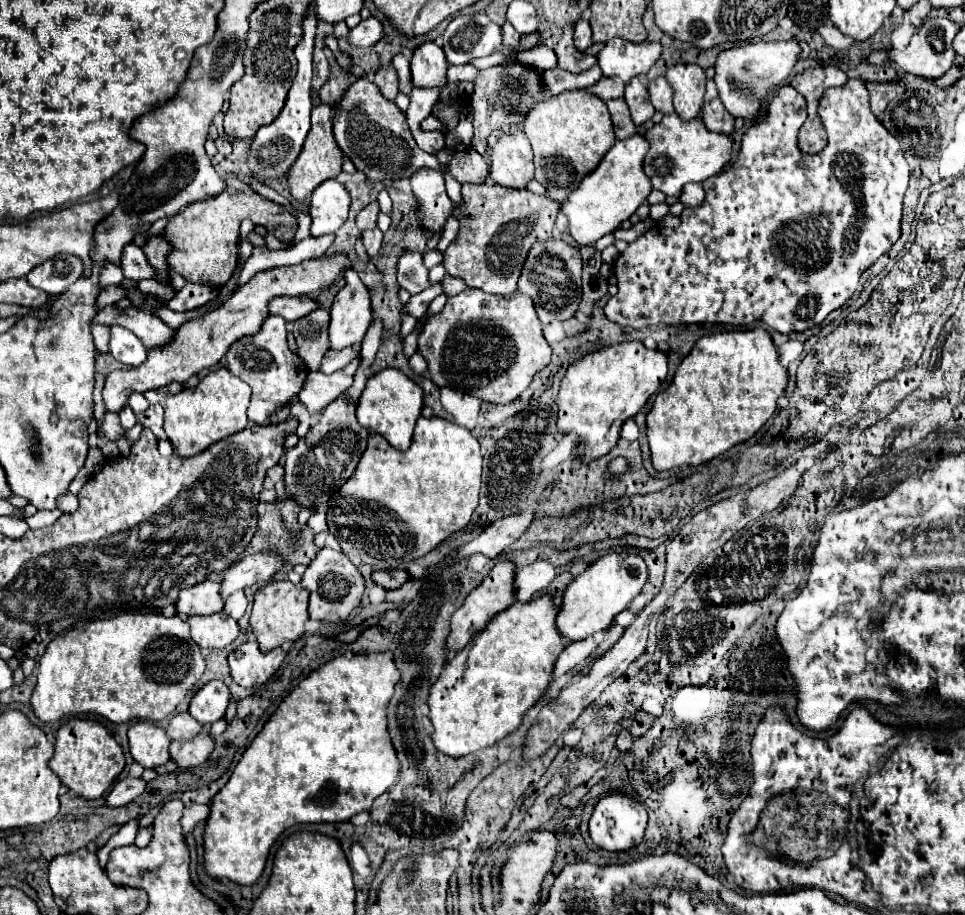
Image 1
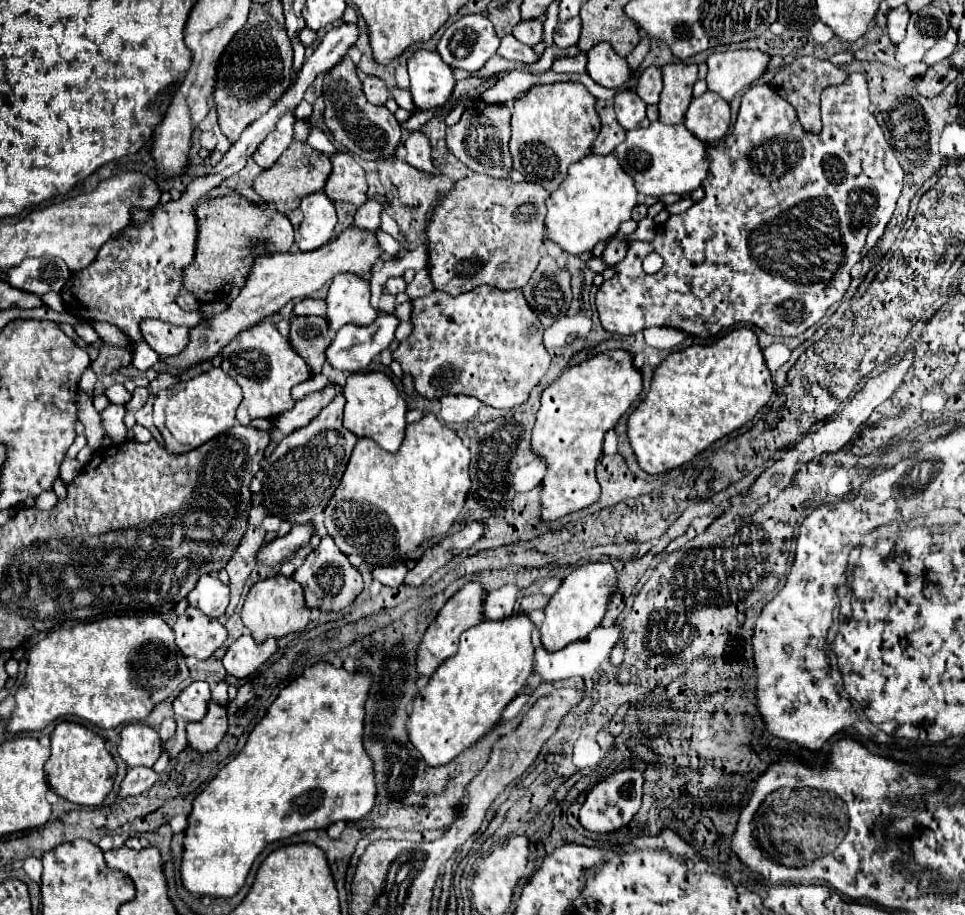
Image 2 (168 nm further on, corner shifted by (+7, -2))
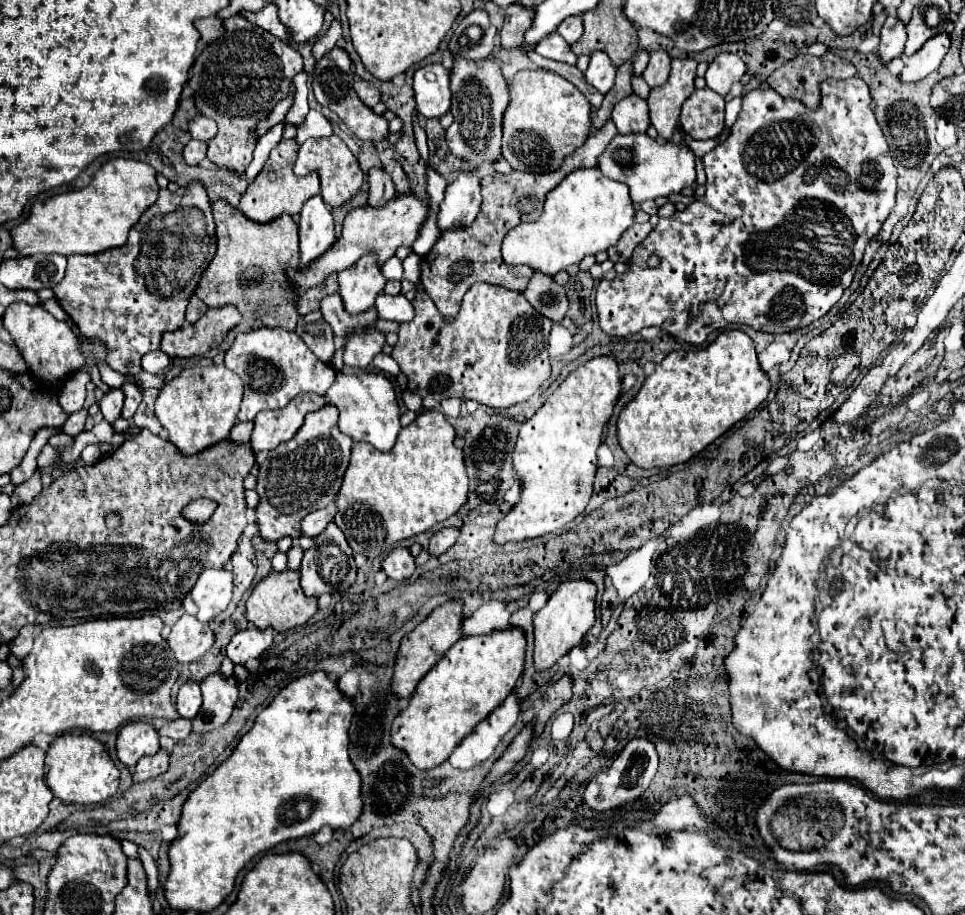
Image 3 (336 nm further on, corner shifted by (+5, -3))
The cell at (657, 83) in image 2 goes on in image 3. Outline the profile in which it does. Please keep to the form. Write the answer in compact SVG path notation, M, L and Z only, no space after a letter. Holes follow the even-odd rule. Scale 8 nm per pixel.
M659 49L659 51L651 53L649 65L643 71L643 79L647 81L649 87L659 87L659 85L663 85L667 81L669 71L671 71L671 57L669 57L667 51Z

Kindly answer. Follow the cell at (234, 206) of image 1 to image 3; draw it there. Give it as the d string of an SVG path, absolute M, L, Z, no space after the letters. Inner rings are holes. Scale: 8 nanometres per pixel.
M227 201L213 203L217 225L217 255L209 263L195 295L211 309L235 305L241 313L253 313L269 327L285 327L295 331L299 313L299 295L285 275L287 267L299 267L297 223L291 215L281 215L271 223L253 223Z

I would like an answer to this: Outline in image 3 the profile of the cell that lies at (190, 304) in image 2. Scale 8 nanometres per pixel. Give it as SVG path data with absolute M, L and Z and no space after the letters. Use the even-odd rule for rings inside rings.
M193 295L191 301L189 301L189 305L187 305L187 321L189 321L189 323L199 321L199 319L205 315L205 311L207 311L207 305Z

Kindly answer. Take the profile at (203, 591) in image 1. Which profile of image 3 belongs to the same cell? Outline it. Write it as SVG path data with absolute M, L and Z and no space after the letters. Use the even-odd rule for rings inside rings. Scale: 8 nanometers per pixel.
M205 569L201 571L195 587L191 589L191 597L199 607L196 618L209 623L215 615L219 615L231 601L233 591L233 573L225 569Z

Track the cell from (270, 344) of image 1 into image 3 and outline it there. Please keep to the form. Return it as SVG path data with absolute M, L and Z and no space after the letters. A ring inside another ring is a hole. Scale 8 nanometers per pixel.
M261 327L255 331L239 333L235 343L225 353L225 367L235 371L243 379L243 403L239 421L253 421L259 411L283 409L299 393L325 395L335 381L335 369L329 363L319 361L305 341L283 327Z

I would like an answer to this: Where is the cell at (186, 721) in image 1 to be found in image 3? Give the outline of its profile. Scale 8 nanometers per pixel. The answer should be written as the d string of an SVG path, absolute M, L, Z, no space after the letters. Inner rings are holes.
M173 719L173 721L165 721L165 725L159 729L159 735L167 735L175 741L183 741L187 735L191 733L191 721L189 719Z

